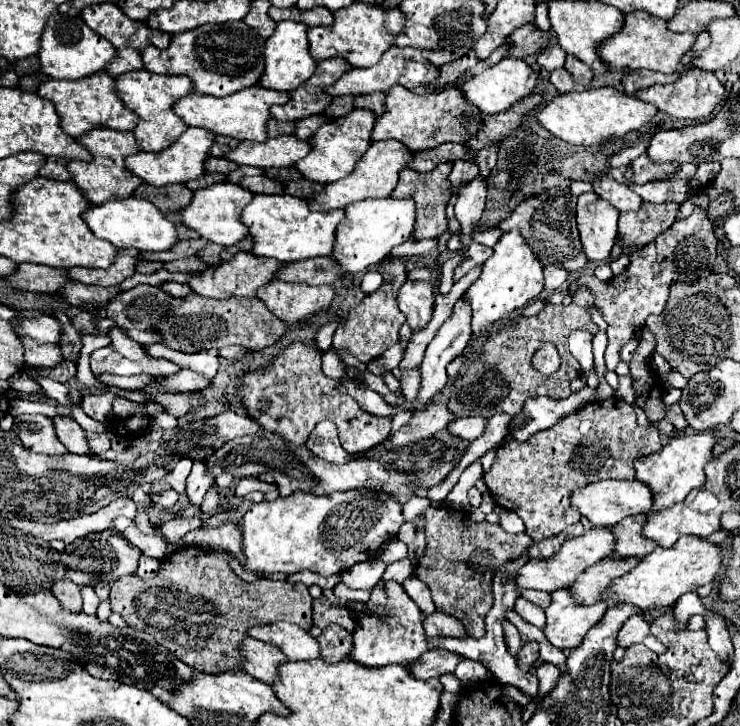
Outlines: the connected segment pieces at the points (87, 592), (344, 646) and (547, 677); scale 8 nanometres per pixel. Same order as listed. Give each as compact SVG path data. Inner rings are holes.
M85 586L85 588L81 588L81 596L83 596L83 612L95 614L95 610L99 606L99 598L97 598L95 590L91 586Z
M327 626L317 640L321 644L321 658L325 662L341 662L349 658L353 634L349 634L349 630L343 626Z
M544 662L539 668L536 669L535 675L539 680L539 690L537 692L537 698L535 698L535 706L549 694L552 690L555 690L557 680L560 676L560 670L550 662Z

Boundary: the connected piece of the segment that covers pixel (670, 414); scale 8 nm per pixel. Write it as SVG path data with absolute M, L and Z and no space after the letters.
M677 404L667 406L667 420L677 428L677 430L685 430L689 424L685 422L685 416L681 414L681 408Z

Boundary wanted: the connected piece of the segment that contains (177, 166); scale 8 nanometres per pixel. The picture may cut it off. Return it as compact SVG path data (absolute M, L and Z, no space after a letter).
M189 128L175 144L161 152L139 152L135 156L129 156L127 168L143 178L147 184L153 186L165 186L165 184L177 184L177 182L189 182L205 174L205 160L211 156L211 146L215 144L215 134L201 128Z

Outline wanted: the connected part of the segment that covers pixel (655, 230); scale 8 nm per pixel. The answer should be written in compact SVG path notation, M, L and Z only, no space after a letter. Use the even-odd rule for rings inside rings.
M643 202L637 212L621 212L619 216L619 240L623 246L645 246L665 232L677 216L679 204L649 204Z

